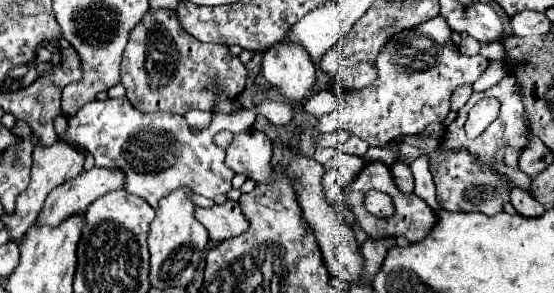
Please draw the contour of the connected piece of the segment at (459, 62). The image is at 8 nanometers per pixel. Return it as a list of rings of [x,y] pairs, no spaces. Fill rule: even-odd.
[[[442,16],[396,34],[386,50],[378,54],[378,80],[374,86],[340,94],[344,108],[322,116],[318,130],[322,134],[348,130],[368,144],[386,146],[396,136],[420,134],[428,124],[442,122],[450,112],[452,92],[458,86],[472,86],[490,64],[480,54],[460,54],[450,36],[452,30]]]

